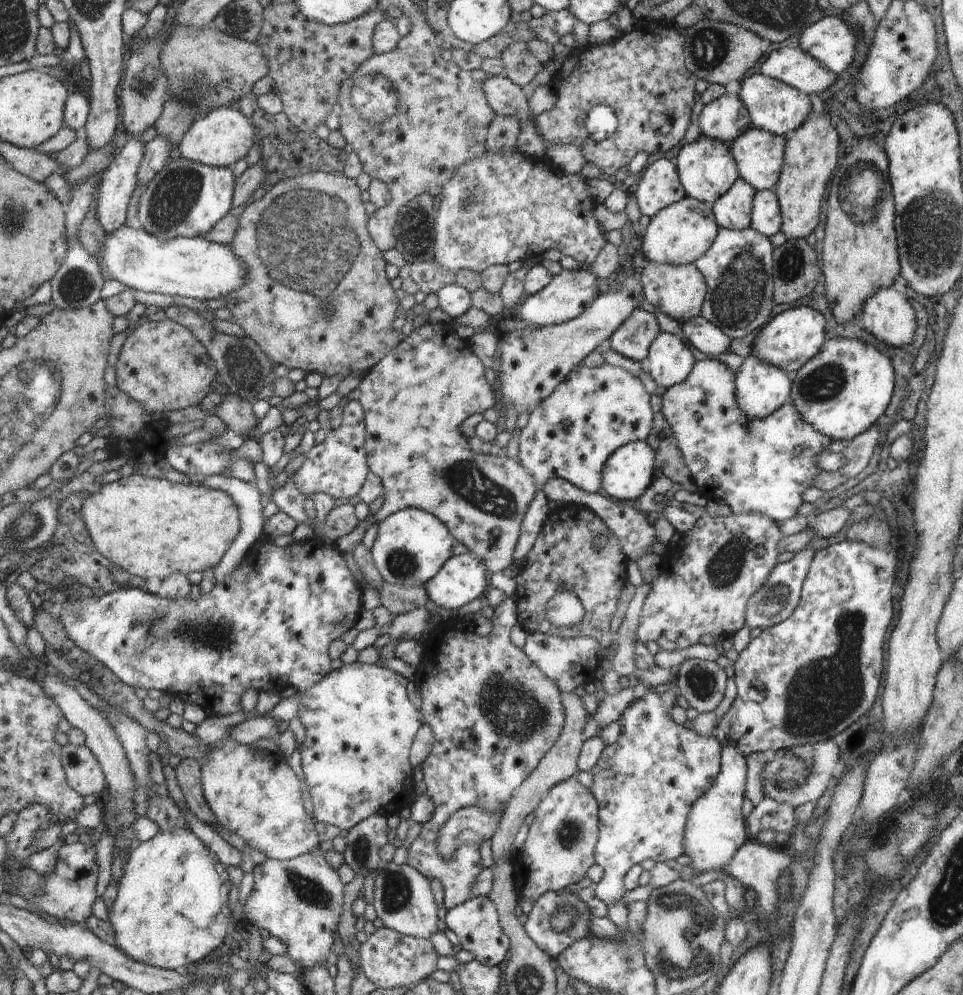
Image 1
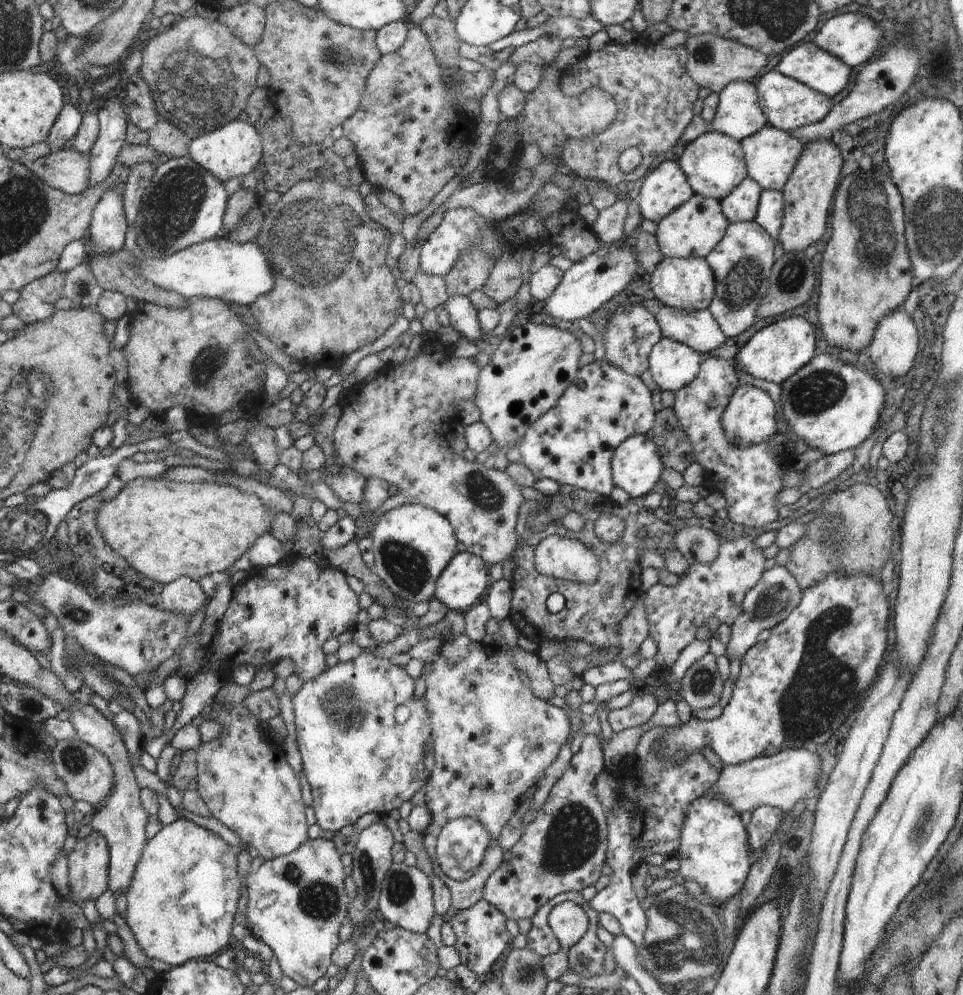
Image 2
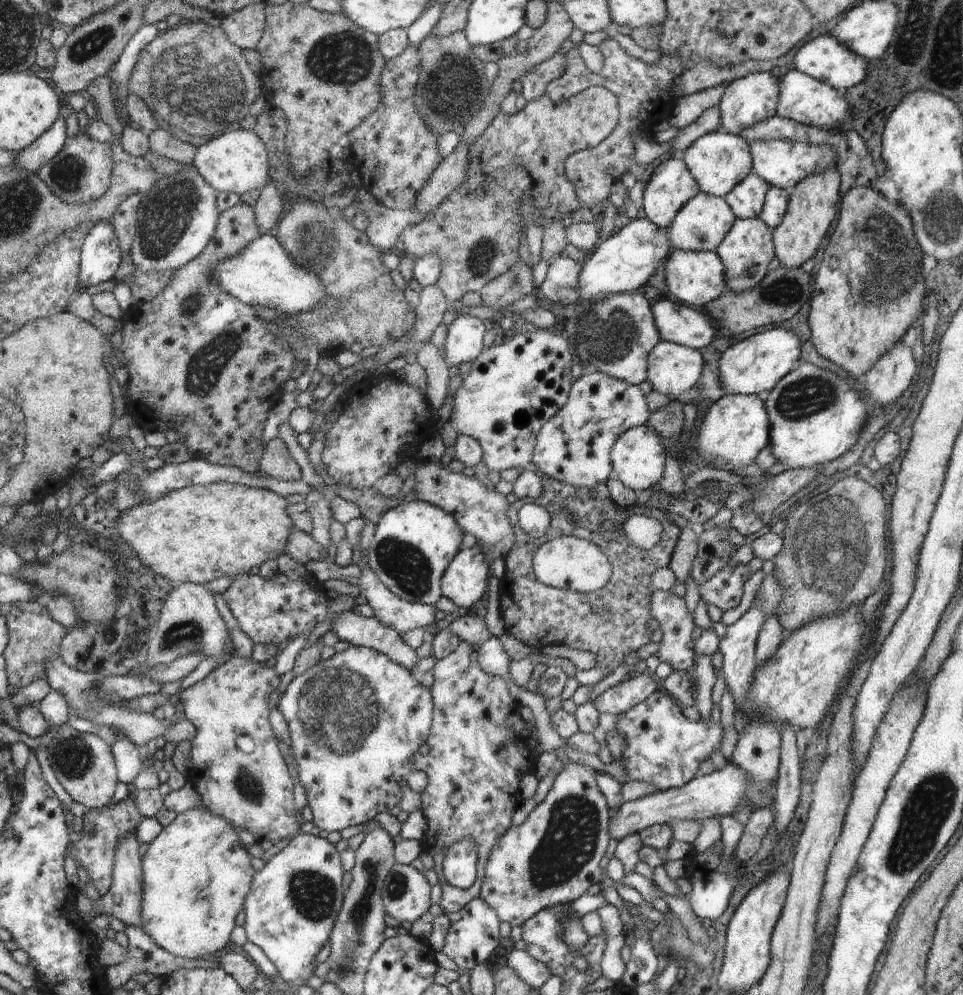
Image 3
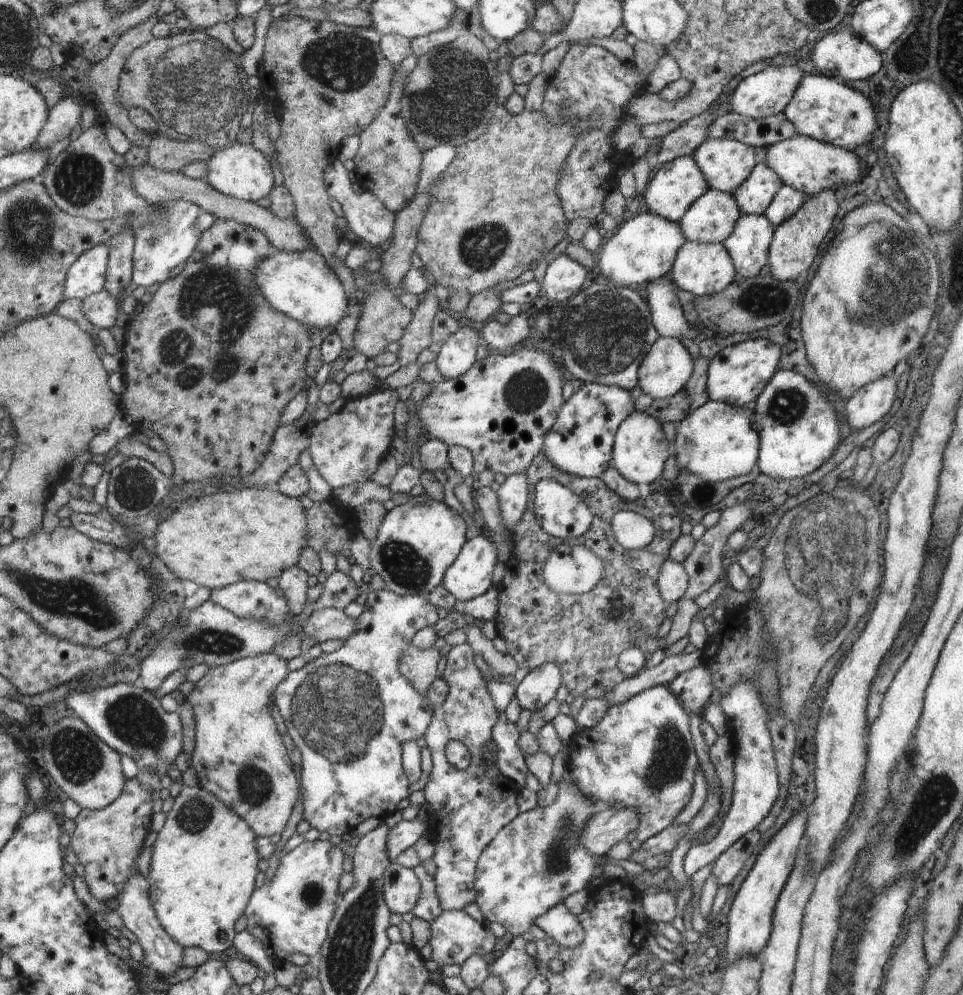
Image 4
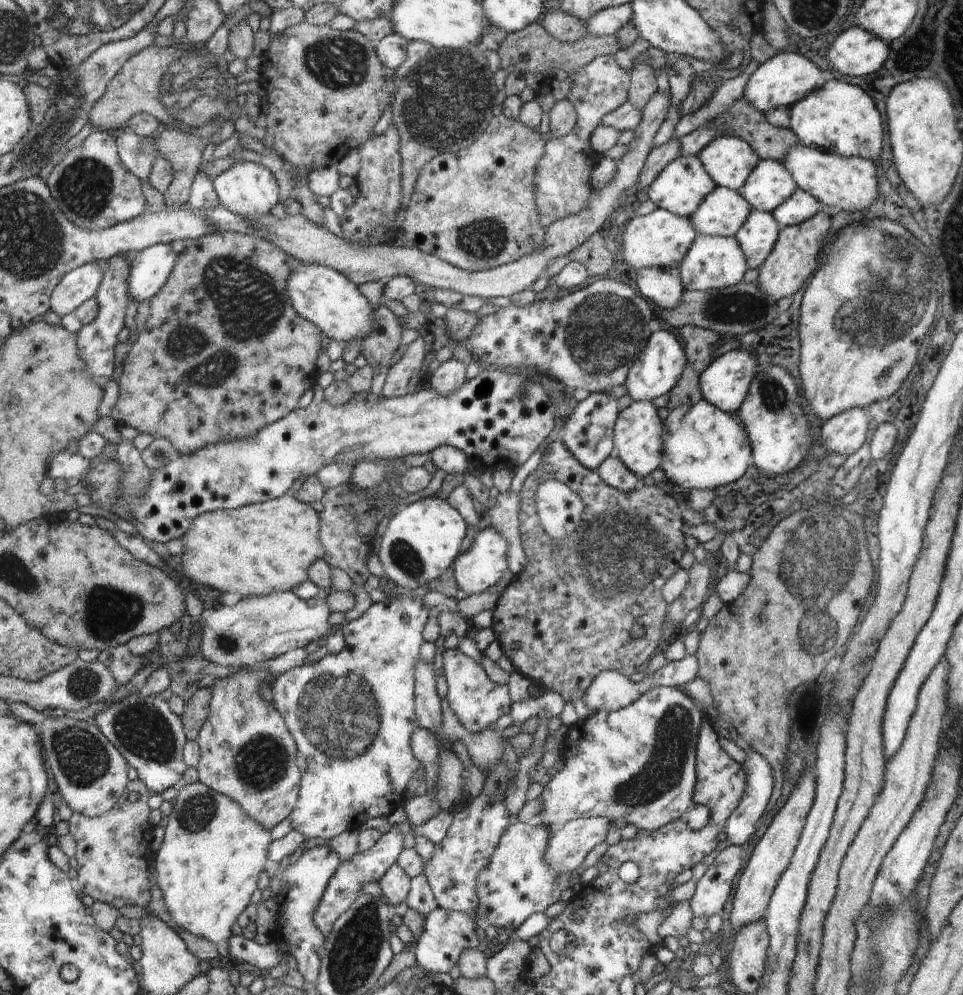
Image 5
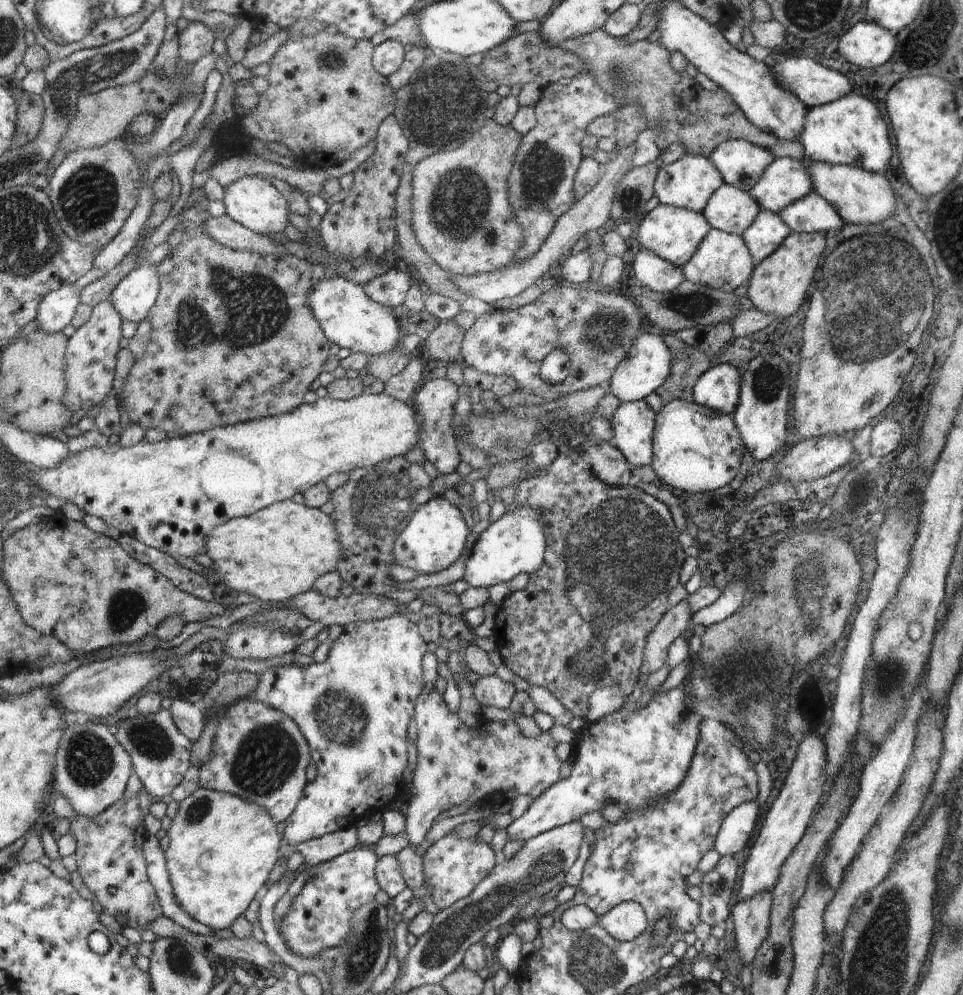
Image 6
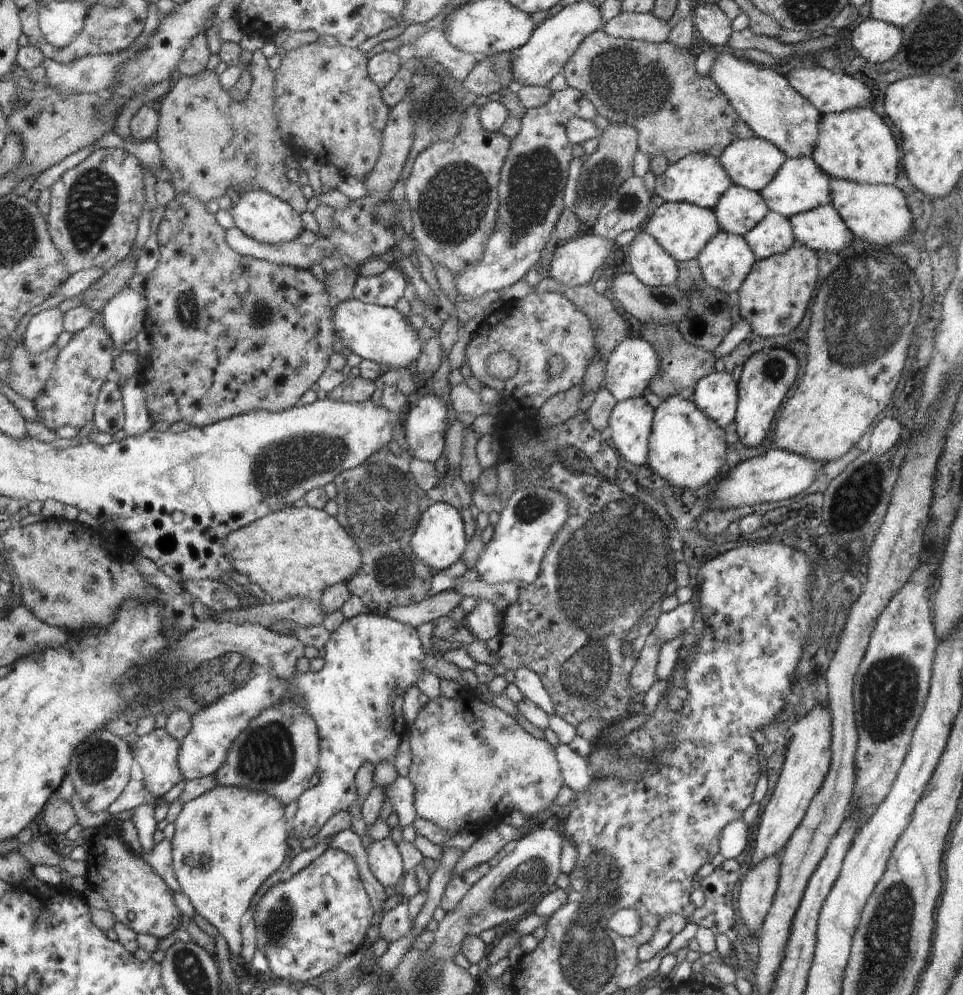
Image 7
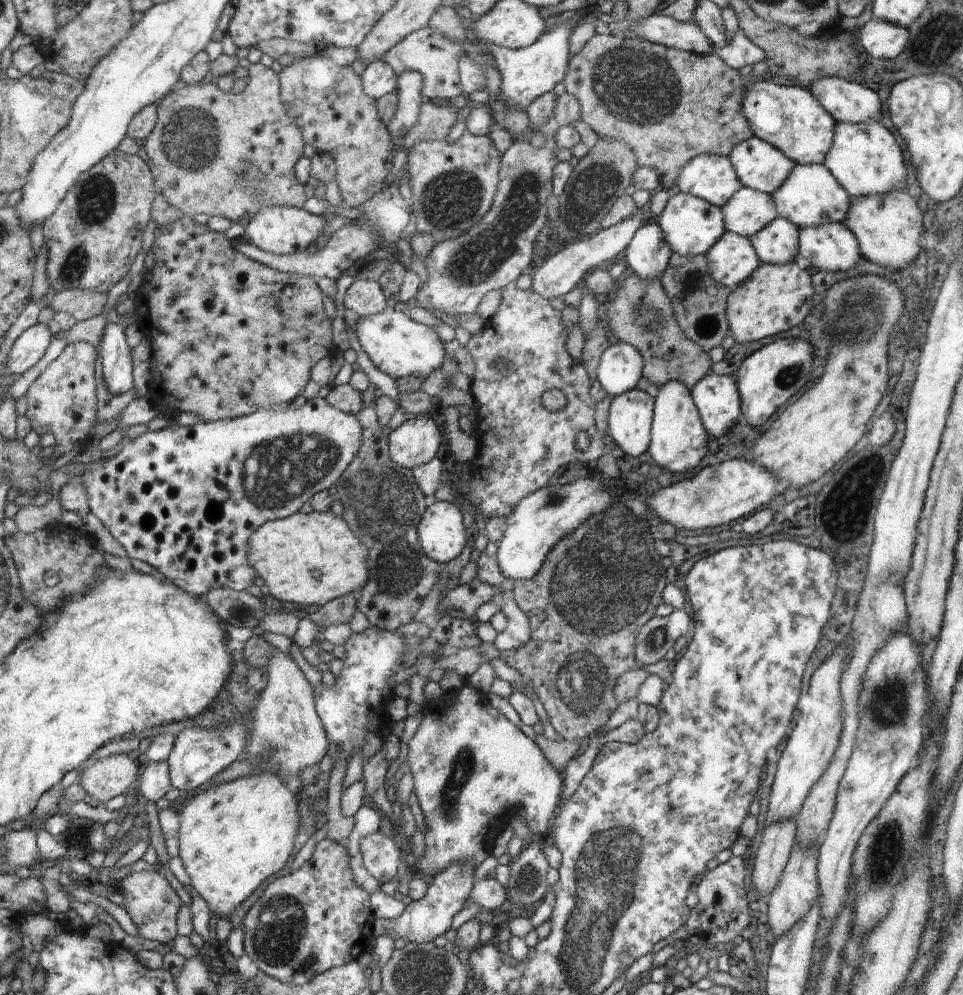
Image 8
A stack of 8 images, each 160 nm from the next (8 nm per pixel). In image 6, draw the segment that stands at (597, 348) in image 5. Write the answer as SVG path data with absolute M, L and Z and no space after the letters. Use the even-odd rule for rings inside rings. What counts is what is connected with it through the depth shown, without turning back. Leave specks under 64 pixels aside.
M559 286L543 292L535 301L516 310L495 309L477 317L474 324L465 332L461 355L464 363L478 372L510 376L516 380L520 390L527 394L540 394L546 390L574 392L587 390L610 380L617 364L632 346L642 324L643 314L635 303L623 294L623 289L604 290L596 286ZM554 349L563 350L570 359L568 376L558 386L550 386L540 376L541 362Z

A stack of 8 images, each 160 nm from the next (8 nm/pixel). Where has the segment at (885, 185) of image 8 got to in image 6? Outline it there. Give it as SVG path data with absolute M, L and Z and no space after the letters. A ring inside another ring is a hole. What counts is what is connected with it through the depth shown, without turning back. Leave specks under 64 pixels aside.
M856 90L831 103L809 107L799 141L805 156L812 161L831 165L850 165L877 172L886 172L892 158L892 143L886 123L878 108Z

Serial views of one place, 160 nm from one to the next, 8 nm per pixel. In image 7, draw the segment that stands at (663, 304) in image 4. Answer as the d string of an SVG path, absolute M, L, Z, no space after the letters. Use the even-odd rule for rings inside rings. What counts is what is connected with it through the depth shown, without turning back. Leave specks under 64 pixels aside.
M638 232L630 248L628 262L632 273L648 287L666 287L678 280L677 261L646 232Z

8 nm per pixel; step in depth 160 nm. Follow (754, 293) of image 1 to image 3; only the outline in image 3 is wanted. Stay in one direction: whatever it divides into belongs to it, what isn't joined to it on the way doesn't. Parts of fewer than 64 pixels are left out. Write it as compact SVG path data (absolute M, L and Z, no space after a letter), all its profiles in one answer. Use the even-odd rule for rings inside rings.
M760 217L737 218L715 251L725 268L726 286L736 292L752 288L768 274L768 264L775 257L773 230Z

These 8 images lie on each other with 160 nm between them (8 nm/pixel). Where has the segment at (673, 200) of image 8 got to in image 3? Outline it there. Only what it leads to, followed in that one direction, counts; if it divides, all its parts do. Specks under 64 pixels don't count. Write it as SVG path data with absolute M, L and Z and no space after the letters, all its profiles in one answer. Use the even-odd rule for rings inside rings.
M648 217L630 220L618 232L601 241L588 255L579 274L580 303L586 305L600 296L635 292L649 282L655 270L666 262L672 249L666 227L660 228Z

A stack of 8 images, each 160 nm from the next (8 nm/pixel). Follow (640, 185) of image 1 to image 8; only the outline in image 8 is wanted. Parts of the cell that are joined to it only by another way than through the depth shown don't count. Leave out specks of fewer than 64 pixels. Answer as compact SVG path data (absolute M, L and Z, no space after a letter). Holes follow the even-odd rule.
M700 154L688 160L674 182L672 192L692 194L718 208L743 188L728 157L712 154Z

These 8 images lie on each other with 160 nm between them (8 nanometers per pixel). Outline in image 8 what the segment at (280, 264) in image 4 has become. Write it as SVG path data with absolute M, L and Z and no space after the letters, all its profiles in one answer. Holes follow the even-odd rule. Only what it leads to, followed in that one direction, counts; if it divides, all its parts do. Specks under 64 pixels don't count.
M392 307L375 316L359 319L354 332L374 366L395 380L404 380L408 376L420 376L426 380L442 367L446 357L445 344L436 338L432 327L412 321L406 312L396 311Z

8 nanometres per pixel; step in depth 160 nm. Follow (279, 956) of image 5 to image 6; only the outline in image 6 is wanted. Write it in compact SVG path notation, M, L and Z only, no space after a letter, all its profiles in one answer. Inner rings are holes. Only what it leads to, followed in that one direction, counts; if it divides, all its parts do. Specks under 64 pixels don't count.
M150 835L146 837L145 843L142 843L141 847L147 864L147 875L152 886L155 888L164 916L171 918L174 922L192 932L218 937L211 928L194 920L177 903L167 871L165 854L160 849L158 842L159 840L156 839L156 835Z

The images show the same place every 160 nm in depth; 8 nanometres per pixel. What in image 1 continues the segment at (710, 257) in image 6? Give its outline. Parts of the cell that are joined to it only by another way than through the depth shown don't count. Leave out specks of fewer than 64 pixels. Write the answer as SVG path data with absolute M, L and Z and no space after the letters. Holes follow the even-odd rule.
M648 261L638 269L643 295L646 300L670 318L680 324L701 314L701 306L707 293L707 284L704 275L696 268L694 263L673 265Z

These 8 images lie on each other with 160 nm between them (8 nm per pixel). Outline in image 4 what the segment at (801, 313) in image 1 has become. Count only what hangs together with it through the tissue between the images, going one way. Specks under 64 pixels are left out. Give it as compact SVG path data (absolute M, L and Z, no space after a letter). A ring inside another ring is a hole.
M768 339L745 341L726 347L709 360L707 368L707 397L711 401L728 403L737 407L753 405L765 384L776 372L780 360L780 348Z

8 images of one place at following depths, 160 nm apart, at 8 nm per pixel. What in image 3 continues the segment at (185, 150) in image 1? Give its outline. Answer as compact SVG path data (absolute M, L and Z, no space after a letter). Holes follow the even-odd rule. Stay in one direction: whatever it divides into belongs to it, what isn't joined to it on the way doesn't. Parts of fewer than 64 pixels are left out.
M238 129L209 140L196 149L194 168L214 190L235 192L242 196L244 192L261 189L269 180L269 156L263 140L253 131Z

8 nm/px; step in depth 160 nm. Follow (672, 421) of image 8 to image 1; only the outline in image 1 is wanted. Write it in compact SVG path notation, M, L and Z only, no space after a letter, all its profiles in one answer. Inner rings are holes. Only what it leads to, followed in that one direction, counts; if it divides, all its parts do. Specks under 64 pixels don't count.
M746 357L739 371L734 374L735 401L748 420L765 419L789 403L792 376L780 368L766 364L756 357Z

